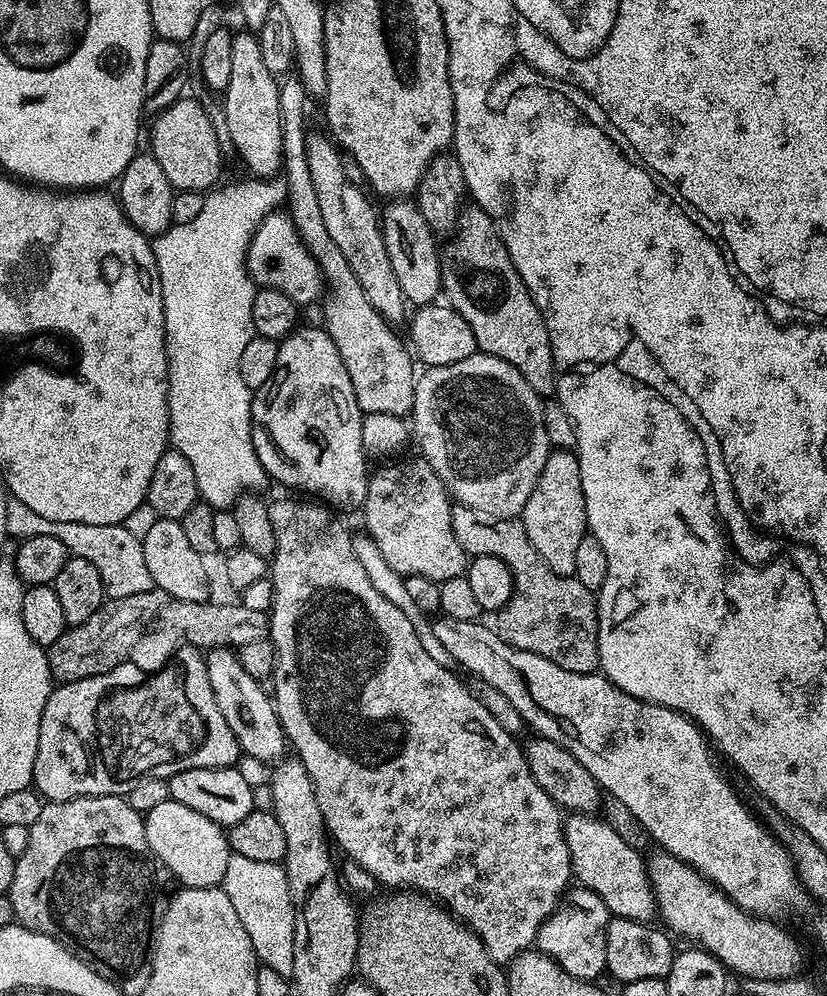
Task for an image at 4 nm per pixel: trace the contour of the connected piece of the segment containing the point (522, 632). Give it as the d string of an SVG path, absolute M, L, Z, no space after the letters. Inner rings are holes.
M453 503L452 525L454 538L458 538L458 546L462 546L465 554L469 557L502 558L502 562L510 566L510 574L514 574L514 594L510 594L510 602L506 602L506 606L500 609L495 617L497 620L494 621L494 627L502 639L518 650L526 650L530 654L550 658L550 662L554 662L554 666L562 666L562 670L570 670L578 674L595 673L600 668L597 597L590 590L586 590L586 586L582 586L582 582L578 582L575 576L554 574L554 570L546 566L542 554L534 550L534 542L530 542L530 537L526 535L523 519L494 518L490 514L482 514L482 510Z

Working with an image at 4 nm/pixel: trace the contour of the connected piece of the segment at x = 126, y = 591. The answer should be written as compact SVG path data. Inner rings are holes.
M9 499L6 512L6 528L11 539L21 541L30 537L54 536L76 557L85 558L96 569L103 580L105 597L122 598L141 592L150 591L155 587L146 568L143 541L124 524L110 526L91 525L80 522L52 522L26 506L21 500Z

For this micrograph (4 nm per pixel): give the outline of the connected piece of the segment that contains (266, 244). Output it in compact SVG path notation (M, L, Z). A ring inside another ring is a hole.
M273 210L261 222L252 234L248 244L248 272L262 288L282 290L298 306L312 304L321 299L326 285L324 276L310 250L302 242L291 216L284 210Z

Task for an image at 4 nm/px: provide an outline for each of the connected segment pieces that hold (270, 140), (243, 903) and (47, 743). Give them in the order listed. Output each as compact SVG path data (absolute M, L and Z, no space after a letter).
M252 30L237 31L232 37L234 46L231 50L230 86L222 93L224 100L224 128L228 131L228 140L236 147L238 155L244 159L251 175L256 178L271 178L281 171L284 163L282 154L282 114L278 106L280 85L278 78L266 70L266 62L262 58L262 46L259 35Z
M232 856L226 862L226 874L222 885L226 898L234 905L246 934L250 934L250 942L256 951L256 959L270 970L278 970L278 974L291 977L294 970L294 930L296 929L296 907L292 905L292 895L288 889L288 879L280 864L270 862L254 862L250 858Z
M102 673L93 677L82 678L72 683L57 683L48 695L46 706L42 710L42 722L38 726L38 754L34 758L32 784L35 791L45 801L57 804L83 796L110 796L110 778L104 774L92 774L92 756L84 754L84 742L90 736L92 714L96 708L96 700L102 694L108 678L102 678Z

